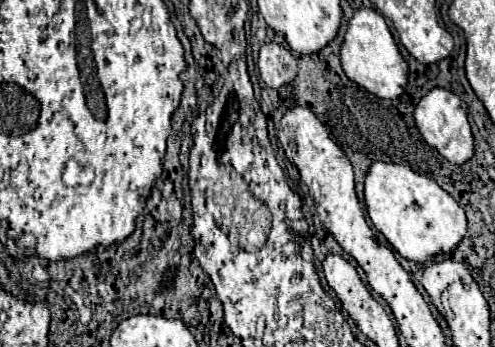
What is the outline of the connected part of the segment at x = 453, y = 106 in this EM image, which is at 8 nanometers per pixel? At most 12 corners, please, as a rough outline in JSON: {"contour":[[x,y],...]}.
{"contour":[[431,89],[413,117],[423,139],[449,163],[473,155],[467,105]]}

